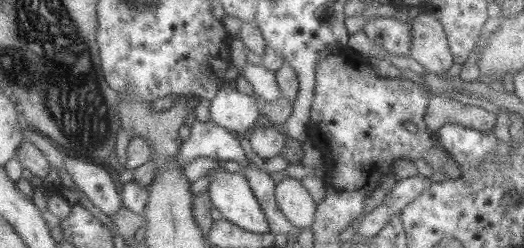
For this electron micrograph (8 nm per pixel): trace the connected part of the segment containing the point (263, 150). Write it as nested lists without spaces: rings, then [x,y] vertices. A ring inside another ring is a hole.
[[[263,121],[250,138],[253,151],[265,161],[278,157],[285,150],[288,135],[281,128]]]

